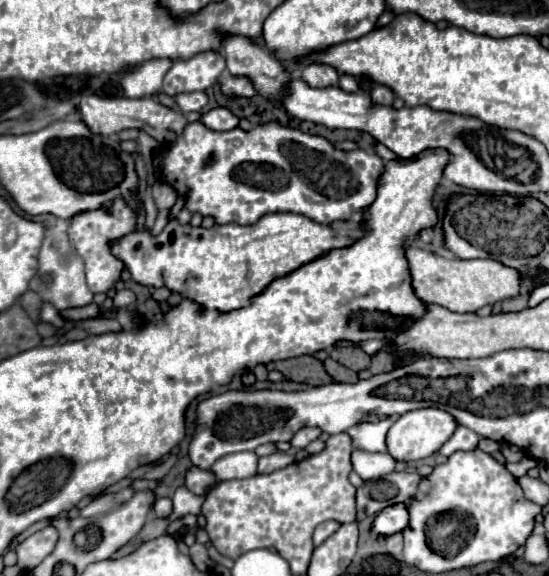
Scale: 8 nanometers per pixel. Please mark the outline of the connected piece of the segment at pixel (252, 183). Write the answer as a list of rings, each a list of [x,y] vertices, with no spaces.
[[[188,123],[176,143],[162,151],[162,179],[170,183],[178,193],[190,189],[188,209],[202,217],[214,217],[216,223],[252,225],[266,213],[300,213],[318,223],[348,221],[354,213],[364,213],[376,199],[378,179],[384,173],[384,163],[378,155],[370,155],[364,149],[340,151],[334,149],[322,137],[306,135],[302,131],[282,127],[278,123],[260,125],[252,131],[210,131],[202,123]]]

